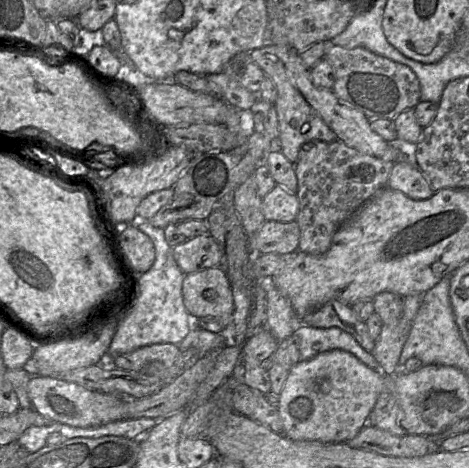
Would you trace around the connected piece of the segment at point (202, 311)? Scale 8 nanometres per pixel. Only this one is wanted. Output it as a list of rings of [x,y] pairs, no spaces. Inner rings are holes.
[[[222,266],[185,274],[182,285],[185,308],[191,318],[215,317],[227,328],[234,304],[231,286]]]

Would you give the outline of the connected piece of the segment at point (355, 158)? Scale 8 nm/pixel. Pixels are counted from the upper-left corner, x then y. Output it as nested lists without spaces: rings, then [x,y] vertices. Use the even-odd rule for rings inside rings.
[[[339,139],[304,144],[294,164],[299,202],[296,218],[300,229],[298,251],[311,255],[326,253],[337,230],[367,200],[388,186],[393,165],[393,162],[359,152]]]

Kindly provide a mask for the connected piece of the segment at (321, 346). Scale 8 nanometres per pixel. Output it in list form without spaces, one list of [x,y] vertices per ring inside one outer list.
[[[297,323],[291,336],[299,348],[300,361],[309,360],[325,351],[338,349],[355,355],[368,367],[380,370],[373,354],[366,351],[352,335],[340,328],[315,328]]]

